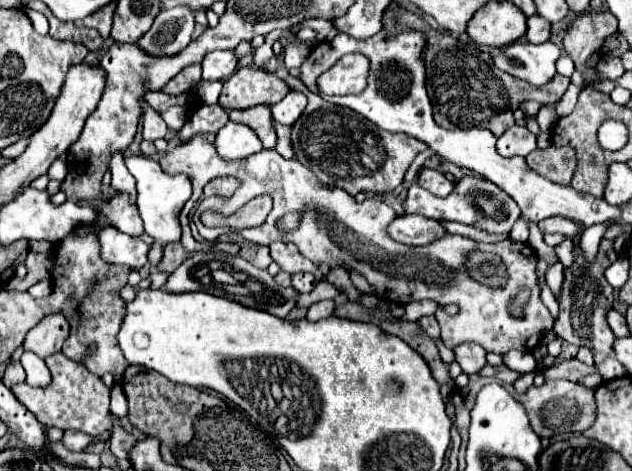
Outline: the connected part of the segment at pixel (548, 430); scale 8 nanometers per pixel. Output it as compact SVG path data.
M546 381L542 387L532 385L526 393L518 395L514 391L512 385L506 385L506 389L516 395L522 405L528 411L530 417L530 425L536 431L538 437L552 437L558 433L582 433L588 427L592 427L594 417L596 417L596 403L592 399L592 391L580 383L572 383L572 381Z

